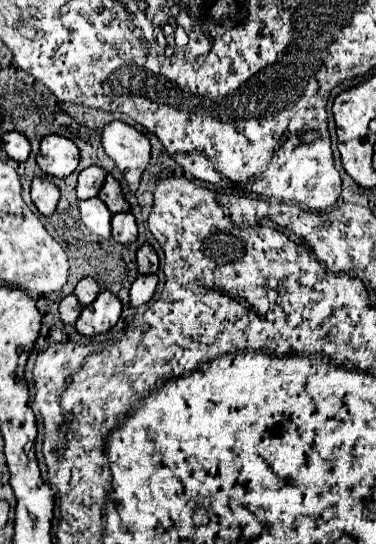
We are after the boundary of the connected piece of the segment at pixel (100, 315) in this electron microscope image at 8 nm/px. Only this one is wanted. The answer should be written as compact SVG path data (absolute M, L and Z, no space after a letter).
M101 292L97 300L83 308L75 328L83 336L97 336L109 332L121 316L121 302L111 292Z

